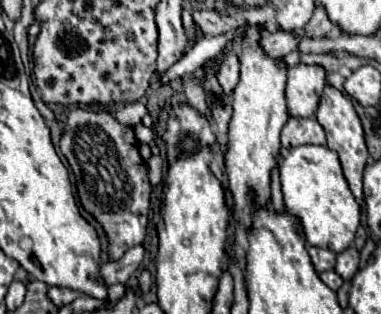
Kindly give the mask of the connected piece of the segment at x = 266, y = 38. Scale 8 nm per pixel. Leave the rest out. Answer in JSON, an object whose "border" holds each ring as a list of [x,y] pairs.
{"border":[[[265,32],[259,40],[259,46],[263,48],[263,52],[269,56],[269,58],[275,58],[275,60],[281,60],[283,56],[287,56],[289,52],[297,50],[297,38],[291,34],[291,32],[275,32],[275,34],[269,34]]]}

